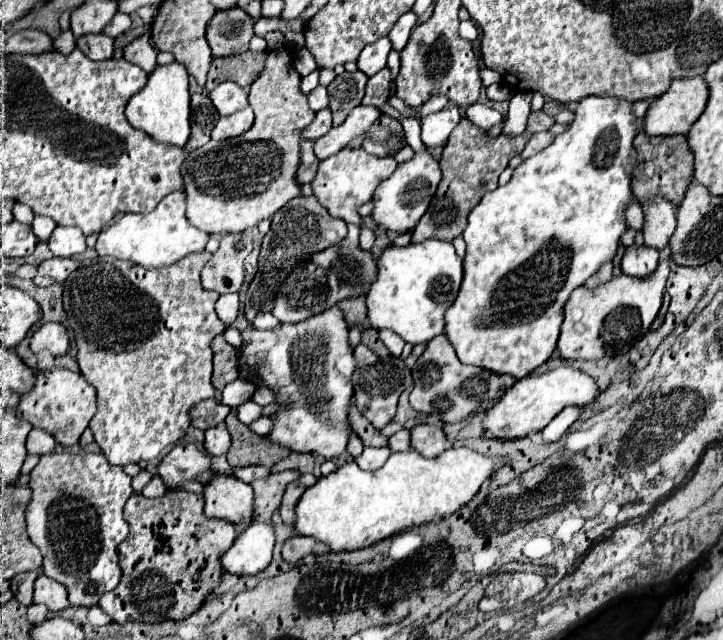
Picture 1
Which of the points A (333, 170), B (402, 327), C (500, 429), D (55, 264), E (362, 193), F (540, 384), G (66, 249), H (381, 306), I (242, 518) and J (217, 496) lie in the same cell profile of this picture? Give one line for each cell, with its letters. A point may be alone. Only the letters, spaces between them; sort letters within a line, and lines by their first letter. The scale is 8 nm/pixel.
A E
B H
C F
D
G
I J

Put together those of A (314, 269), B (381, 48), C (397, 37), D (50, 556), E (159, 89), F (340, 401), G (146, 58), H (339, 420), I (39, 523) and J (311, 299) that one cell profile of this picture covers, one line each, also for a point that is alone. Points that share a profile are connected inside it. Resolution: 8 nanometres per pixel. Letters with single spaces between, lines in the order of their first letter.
A J
B
C
D I
E
F H
G

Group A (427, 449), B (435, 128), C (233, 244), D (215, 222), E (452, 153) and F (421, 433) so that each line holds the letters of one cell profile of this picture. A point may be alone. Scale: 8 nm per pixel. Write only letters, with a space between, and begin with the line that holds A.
A F
B
C
D
E

